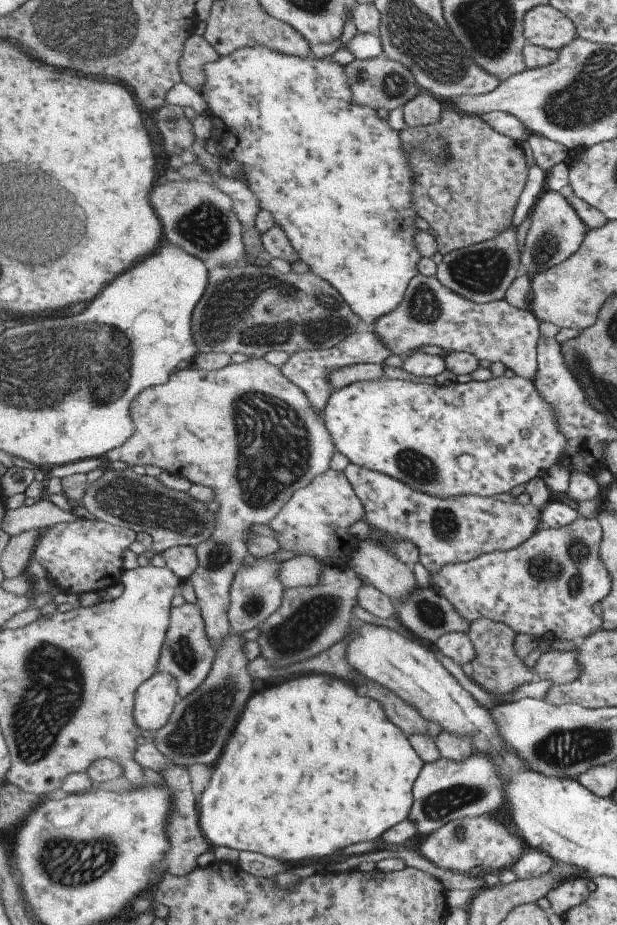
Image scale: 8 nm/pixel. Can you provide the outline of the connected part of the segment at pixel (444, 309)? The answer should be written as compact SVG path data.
M419 273L395 312L376 320L372 329L393 355L407 358L421 348L438 346L446 353L471 353L478 360L501 362L517 376L534 382L539 377L539 326L541 320L532 310L513 306L507 299L476 303L448 289L437 276Z

